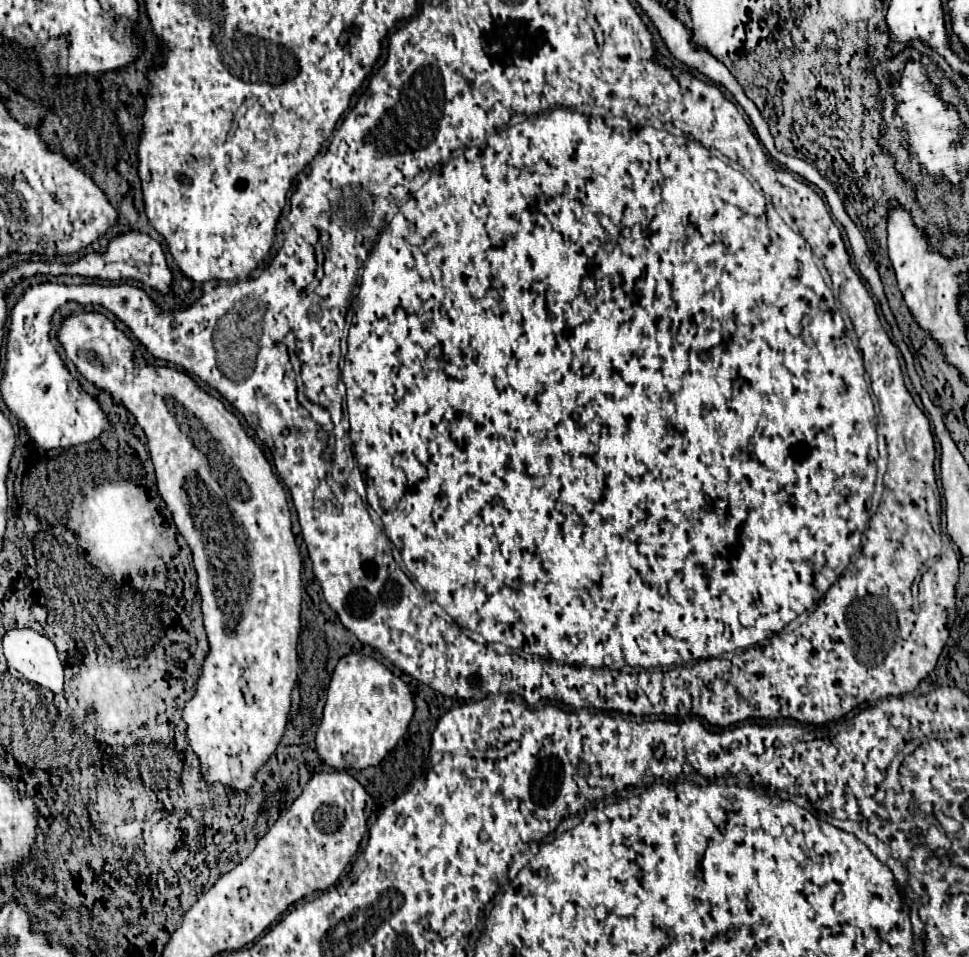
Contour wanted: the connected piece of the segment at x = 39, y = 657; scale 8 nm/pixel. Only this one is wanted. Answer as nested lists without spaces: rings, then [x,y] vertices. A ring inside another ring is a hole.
[[[32,629],[8,631],[4,635],[4,655],[28,681],[56,695],[64,691],[64,667],[48,637]]]

